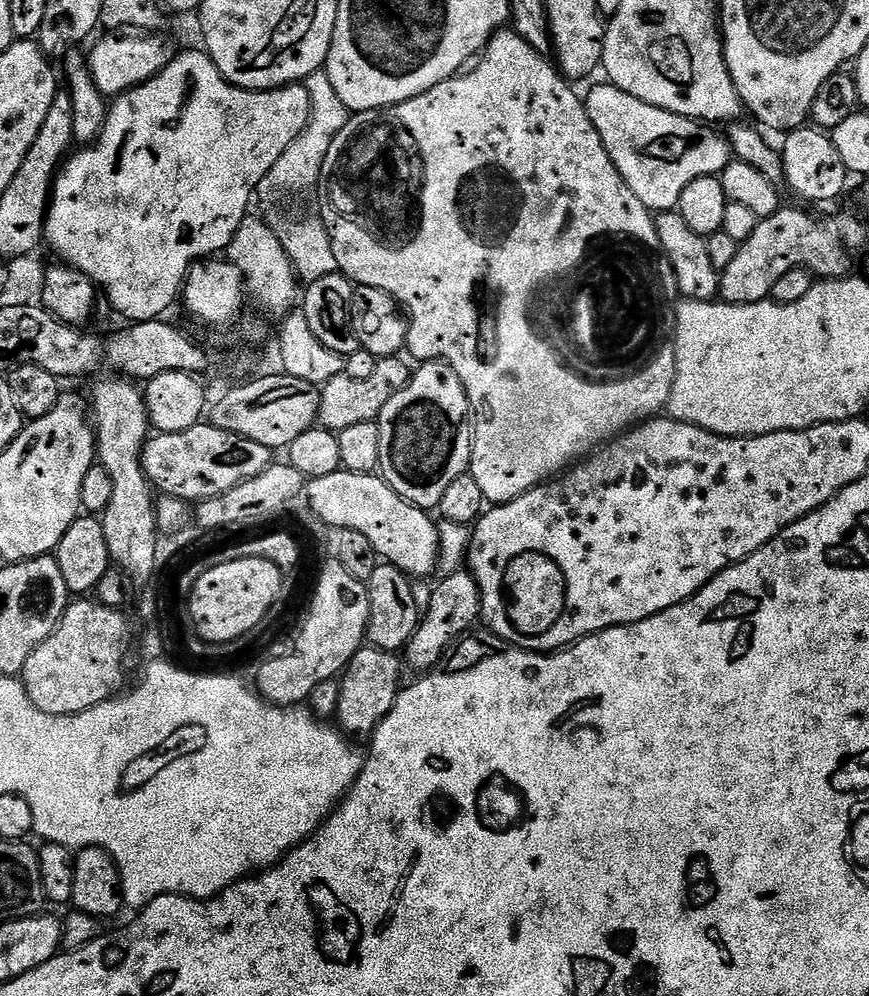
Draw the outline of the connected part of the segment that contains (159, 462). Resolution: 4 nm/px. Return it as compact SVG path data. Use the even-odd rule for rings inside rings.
M210 422L190 426L185 432L149 435L140 459L146 478L157 493L177 496L189 502L209 500L234 490L250 478L258 478L274 462L273 449L245 436L230 434Z

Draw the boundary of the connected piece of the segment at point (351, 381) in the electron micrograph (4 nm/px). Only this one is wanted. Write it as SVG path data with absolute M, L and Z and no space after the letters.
M385 356L377 359L374 371L366 378L342 375L327 380L320 388L319 427L338 434L362 422L379 421L386 402L390 402L390 398L394 398L398 390L408 385L410 367L408 368L407 363L409 364L409 361L400 356Z

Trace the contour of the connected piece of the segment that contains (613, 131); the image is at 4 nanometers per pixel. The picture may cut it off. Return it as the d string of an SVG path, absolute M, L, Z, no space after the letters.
M611 82L603 83L589 90L584 108L618 174L622 174L626 186L630 186L653 213L673 211L679 205L682 190L686 190L690 182L719 176L733 159L727 139L712 129L715 127L650 106Z

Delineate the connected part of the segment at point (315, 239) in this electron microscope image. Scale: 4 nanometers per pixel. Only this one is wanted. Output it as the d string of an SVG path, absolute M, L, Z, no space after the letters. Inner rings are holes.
M325 69L308 76L304 85L311 100L311 118L308 119L306 130L286 148L282 158L270 166L266 178L262 178L256 187L255 195L268 207L262 212L263 219L268 221L274 234L278 234L278 242L282 242L282 250L286 250L297 277L305 285L310 285L318 282L318 278L335 276L338 272L334 246L330 246L330 234L324 221L315 211L307 212L304 207L311 202L312 195L317 195L322 170L335 147L337 135L350 119L350 113L335 93Z

